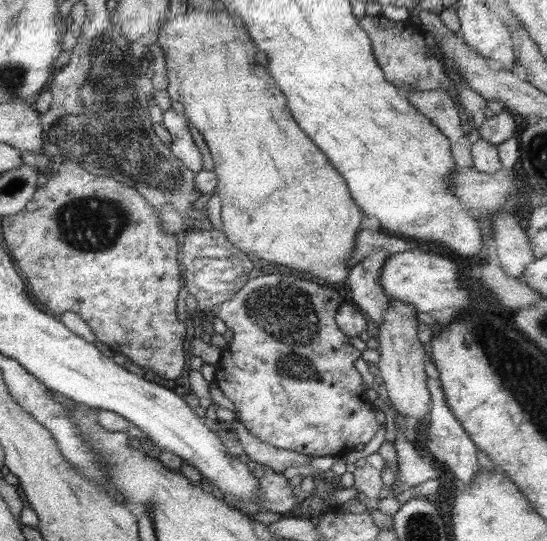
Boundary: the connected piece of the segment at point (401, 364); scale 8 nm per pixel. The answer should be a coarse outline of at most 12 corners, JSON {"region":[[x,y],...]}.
{"region":[[389,298],[376,363],[399,418],[423,423],[430,392],[416,309]]}

